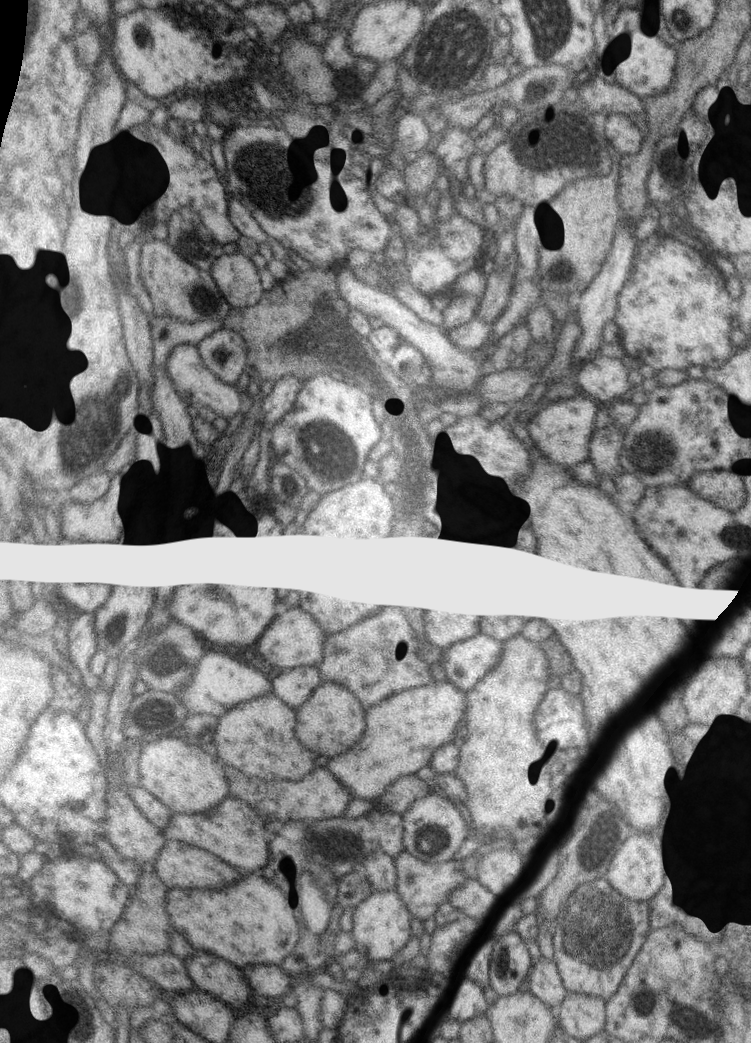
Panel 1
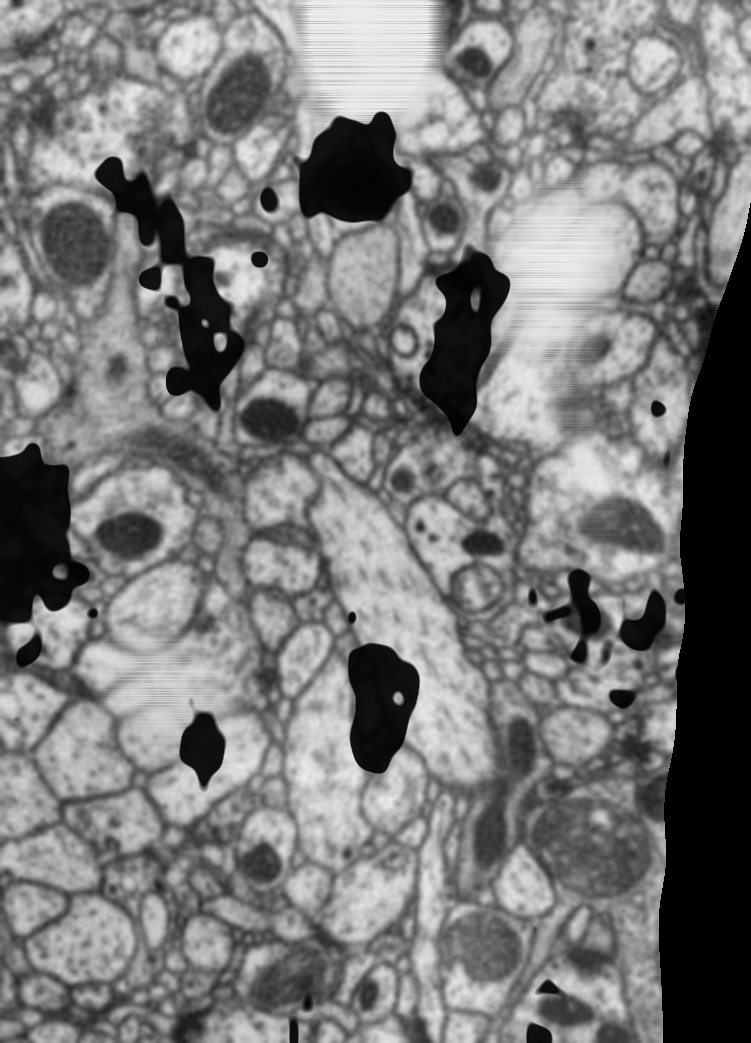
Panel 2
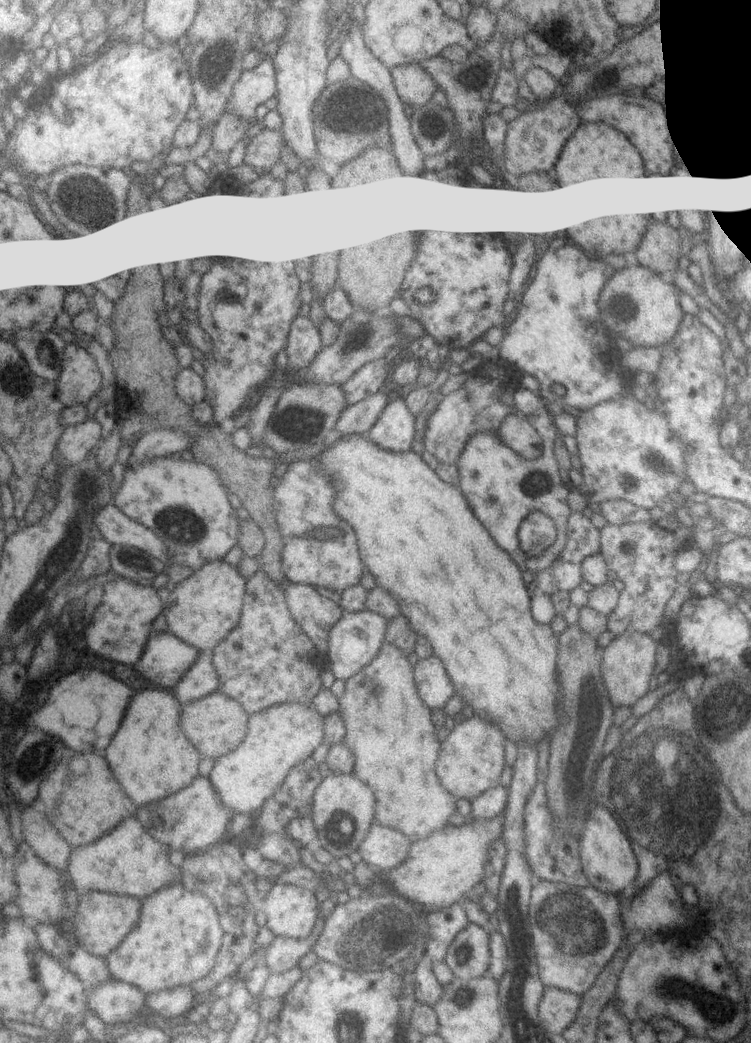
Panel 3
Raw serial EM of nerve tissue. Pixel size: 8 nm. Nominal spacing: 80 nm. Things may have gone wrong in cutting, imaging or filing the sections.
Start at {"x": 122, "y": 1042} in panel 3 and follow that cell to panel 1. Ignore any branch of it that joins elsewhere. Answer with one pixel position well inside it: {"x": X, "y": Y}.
{"x": 206, "y": 1015}

